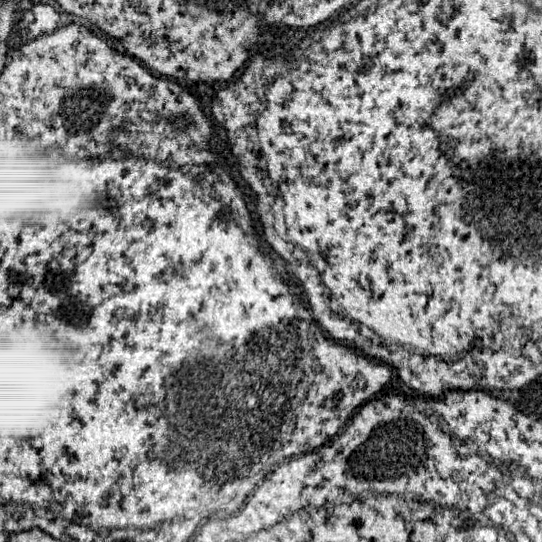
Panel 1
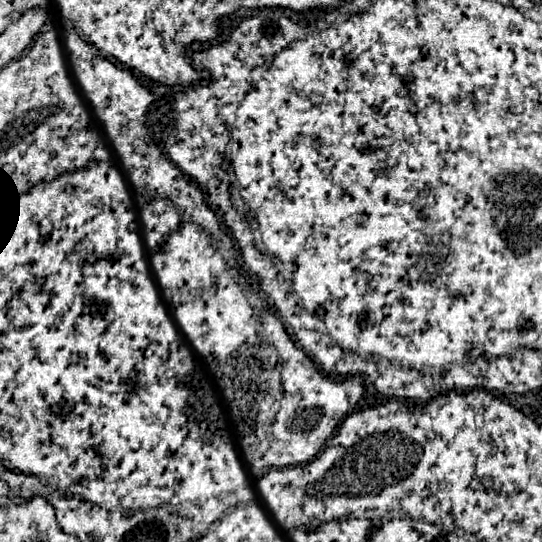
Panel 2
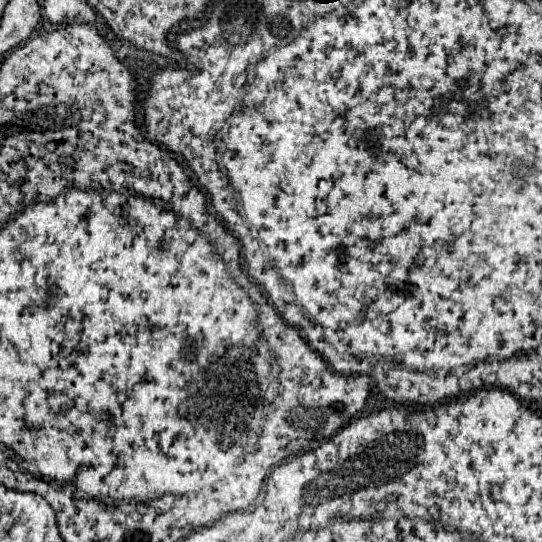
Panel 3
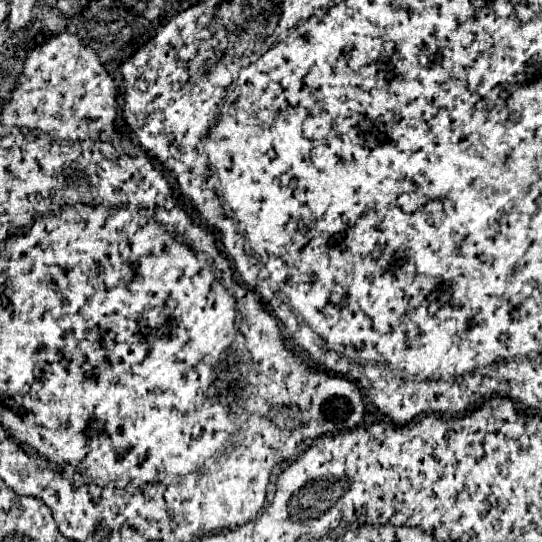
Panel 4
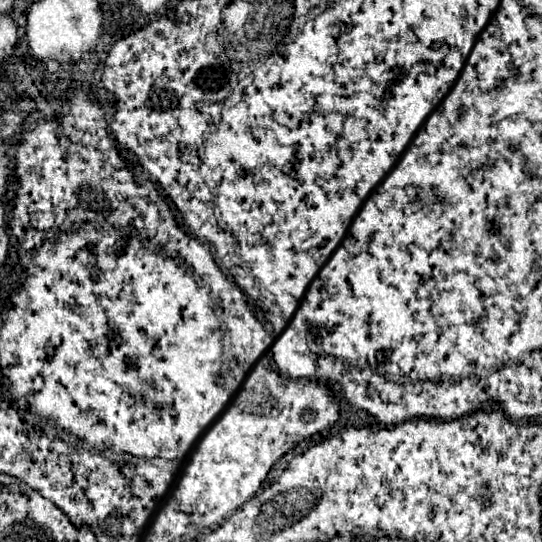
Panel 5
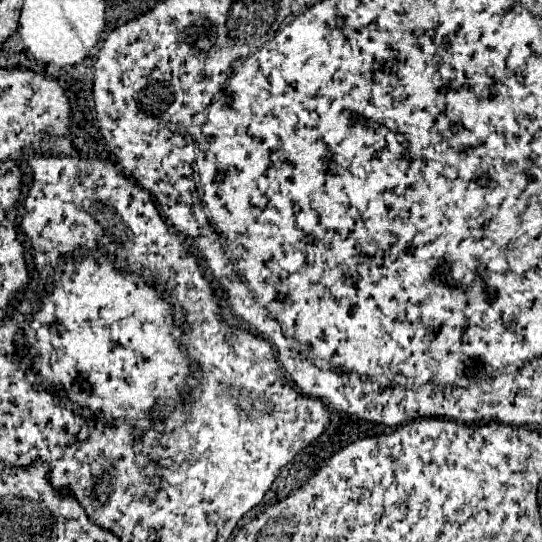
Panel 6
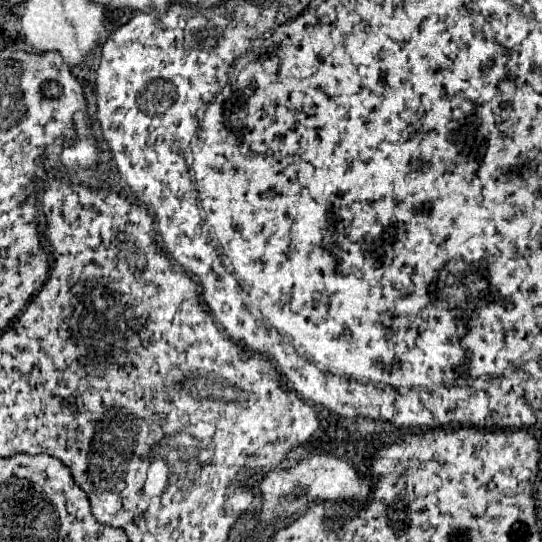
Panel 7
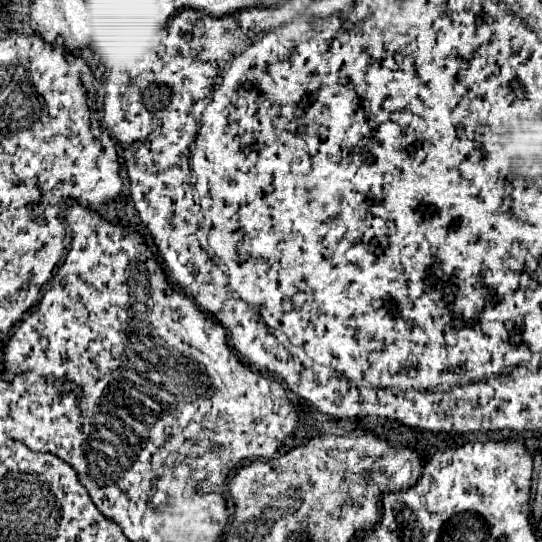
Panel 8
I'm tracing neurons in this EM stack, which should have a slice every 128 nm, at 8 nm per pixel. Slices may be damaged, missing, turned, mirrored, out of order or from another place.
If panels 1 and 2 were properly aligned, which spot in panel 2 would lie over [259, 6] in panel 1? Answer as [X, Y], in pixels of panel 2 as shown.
[250, 11]

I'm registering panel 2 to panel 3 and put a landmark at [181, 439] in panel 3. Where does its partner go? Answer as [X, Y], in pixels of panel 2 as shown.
[196, 432]

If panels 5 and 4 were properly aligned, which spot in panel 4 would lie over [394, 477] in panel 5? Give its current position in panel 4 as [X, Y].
[399, 480]

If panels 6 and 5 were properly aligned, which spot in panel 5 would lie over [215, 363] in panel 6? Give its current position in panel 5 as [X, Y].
[225, 369]

